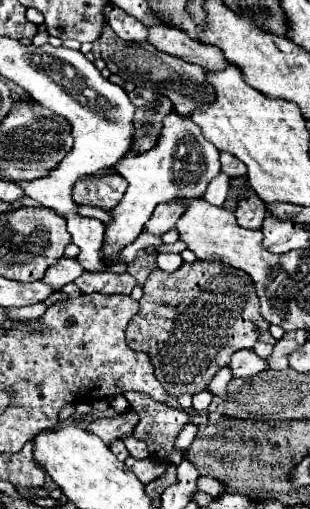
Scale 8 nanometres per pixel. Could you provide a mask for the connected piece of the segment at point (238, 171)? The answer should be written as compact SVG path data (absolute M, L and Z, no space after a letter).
M220 153L220 161L222 161L222 171L228 177L236 177L236 175L246 175L246 167L244 163L240 163L240 159L236 159L230 153Z

